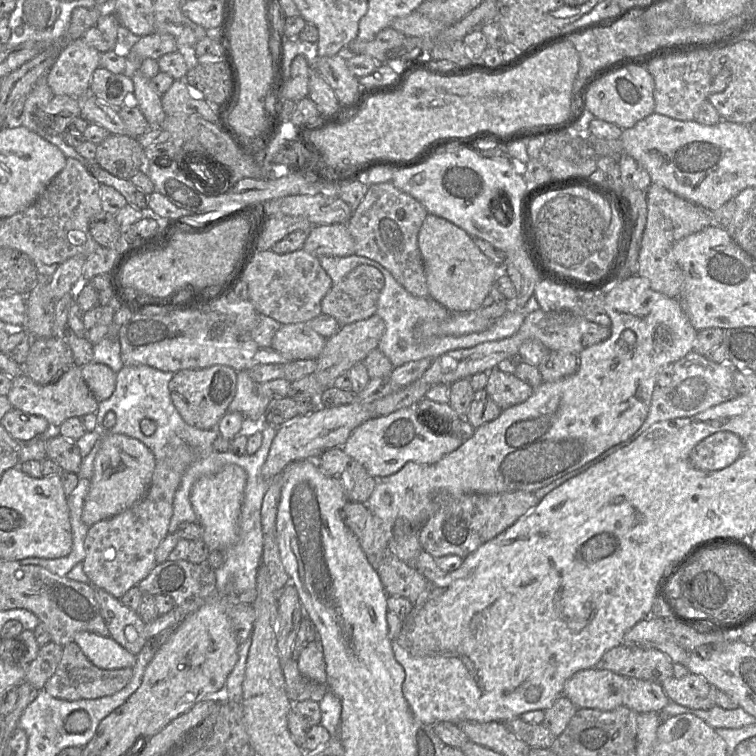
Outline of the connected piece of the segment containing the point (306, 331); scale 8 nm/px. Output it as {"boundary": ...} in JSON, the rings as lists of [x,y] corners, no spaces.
{"boundary":[[[307,323],[282,324],[272,338],[272,348],[296,360],[316,360],[322,352],[326,338]]]}

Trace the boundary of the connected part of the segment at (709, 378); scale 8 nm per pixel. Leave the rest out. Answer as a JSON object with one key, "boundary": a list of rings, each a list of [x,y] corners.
{"boundary":[[[691,351],[675,362],[674,375],[670,385],[659,387],[656,385],[650,404],[648,415],[641,427],[627,440],[619,443],[622,449],[631,444],[643,431],[654,423],[675,418],[694,416],[710,407],[734,399],[738,393],[733,383],[734,369],[730,364],[715,363]]]}

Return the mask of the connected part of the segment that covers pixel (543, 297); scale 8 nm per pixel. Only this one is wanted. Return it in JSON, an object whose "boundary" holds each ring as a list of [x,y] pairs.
{"boundary":[[[539,279],[533,295],[538,307],[546,312],[578,309],[577,292],[546,280]]]}

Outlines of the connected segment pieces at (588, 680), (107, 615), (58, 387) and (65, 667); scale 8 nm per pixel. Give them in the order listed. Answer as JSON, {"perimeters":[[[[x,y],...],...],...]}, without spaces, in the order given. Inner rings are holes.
{"perimeters":[[[[581,670],[566,681],[563,695],[578,709],[611,711],[623,705],[625,679],[610,670]]],[[[100,588],[94,589],[94,596],[110,637],[131,654],[138,655],[148,639],[146,625],[136,611],[127,608],[119,599]]],[[[73,365],[58,380],[41,385],[25,374],[13,378],[12,387],[6,396],[13,408],[25,413],[44,417],[52,429],[58,429],[64,420],[95,413],[98,401],[87,386],[79,366]]],[[[74,642],[63,647],[62,656],[44,690],[51,696],[67,701],[96,699],[112,695],[123,689],[133,676],[133,668],[101,669],[95,666]]]]}

